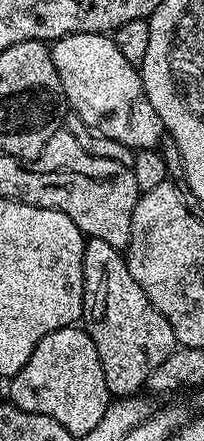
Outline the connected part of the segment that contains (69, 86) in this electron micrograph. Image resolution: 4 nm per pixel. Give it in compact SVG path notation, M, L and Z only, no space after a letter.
M104 33L67 35L65 39L55 40L50 50L67 106L77 117L86 121L93 131L114 141L122 141L127 147L159 148L160 140L166 135L164 126L146 97L139 70L122 57L115 38Z

